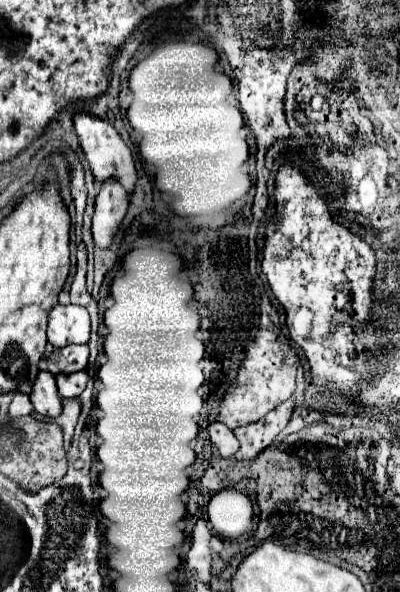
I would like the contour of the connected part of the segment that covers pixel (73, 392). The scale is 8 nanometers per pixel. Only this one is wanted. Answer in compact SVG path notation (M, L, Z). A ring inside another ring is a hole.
M74 372L74 374L58 374L56 376L58 382L58 392L62 398L76 398L82 394L82 390L86 388L88 382L88 374L86 372Z

